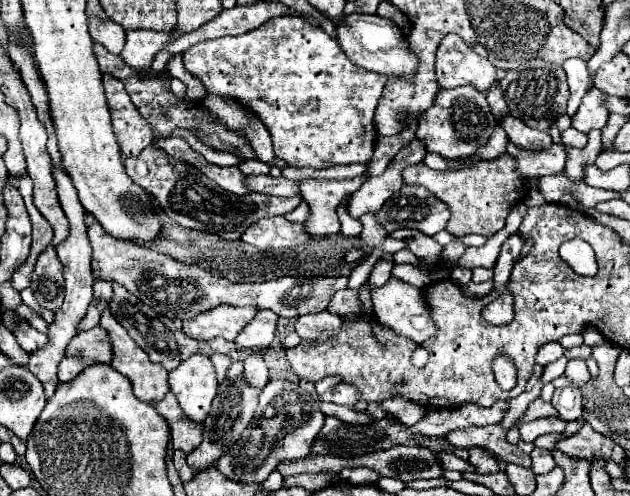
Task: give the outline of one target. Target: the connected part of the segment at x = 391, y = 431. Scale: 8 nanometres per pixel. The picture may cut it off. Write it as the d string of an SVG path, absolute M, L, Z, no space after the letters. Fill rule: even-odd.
M326 418L322 430L318 432L316 440L312 442L312 452L310 456L316 454L332 454L332 456L342 456L342 458L354 458L354 456L362 456L368 452L376 452L376 450L388 450L392 446L428 446L432 450L440 450L440 452L452 452L464 460L468 460L468 450L462 448L454 448L452 444L446 442L446 438L424 438L424 436L414 436L408 430L398 428L398 424L390 422L390 420L374 420L370 424L364 426L356 426L356 424L344 424L336 418Z

